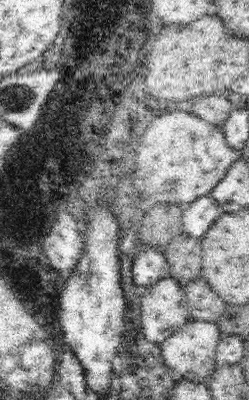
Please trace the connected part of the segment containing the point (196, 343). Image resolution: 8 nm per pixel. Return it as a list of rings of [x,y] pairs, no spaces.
[[[190,320],[190,322],[182,325],[170,338],[158,345],[166,368],[178,372],[182,376],[182,380],[206,384],[217,366],[217,346],[221,334],[222,332],[216,323]]]

